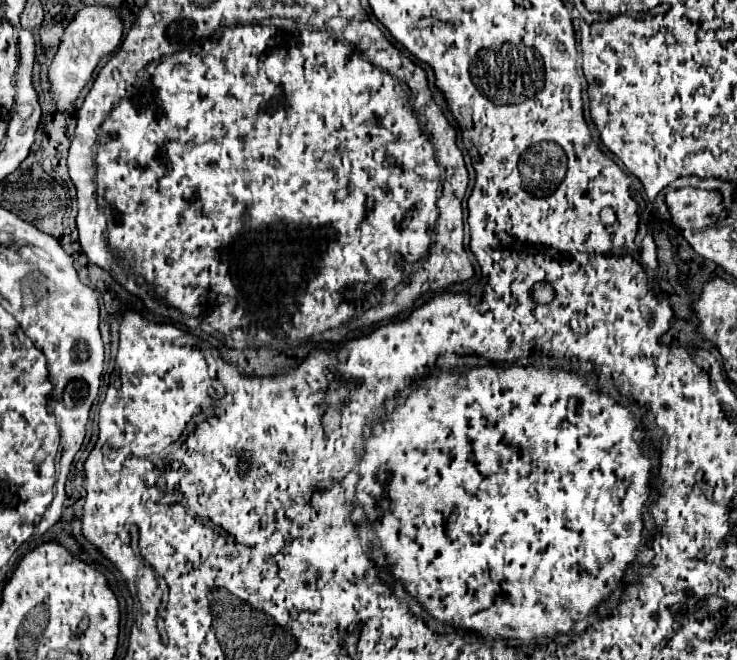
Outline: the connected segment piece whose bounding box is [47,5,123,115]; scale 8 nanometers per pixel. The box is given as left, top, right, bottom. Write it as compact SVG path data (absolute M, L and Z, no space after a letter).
M83 7L75 19L65 29L65 35L61 39L59 51L49 67L49 85L51 85L51 101L57 115L63 115L73 107L77 101L81 89L87 85L87 81L93 75L93 69L97 67L99 59L103 55L109 55L121 41L123 35L123 21L119 17L117 9L109 7Z

